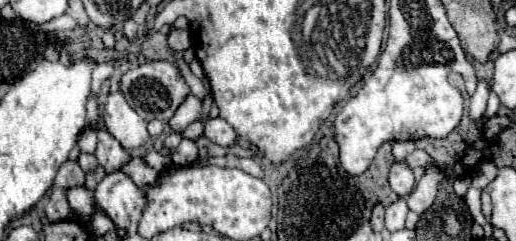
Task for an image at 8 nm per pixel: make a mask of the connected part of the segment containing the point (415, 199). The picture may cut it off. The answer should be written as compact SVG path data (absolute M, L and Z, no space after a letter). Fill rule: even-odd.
M429 165L427 171L425 171L425 175L419 179L417 187L407 197L409 209L415 211L415 213L427 211L433 205L435 197L437 197L437 189L439 189L439 183L443 181L443 177L445 177L445 173L441 173L439 167Z

